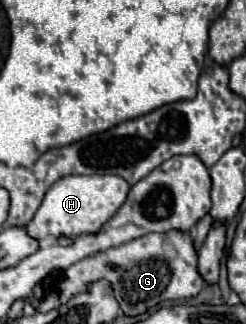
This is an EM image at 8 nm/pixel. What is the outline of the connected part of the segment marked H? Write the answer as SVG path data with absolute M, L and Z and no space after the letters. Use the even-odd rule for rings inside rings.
M92 174L92 176L64 176L58 180L48 194L44 196L42 206L38 208L34 220L26 226L30 236L36 240L42 240L46 236L80 236L80 234L90 234L98 232L110 216L124 204L128 196L130 184L116 174Z

